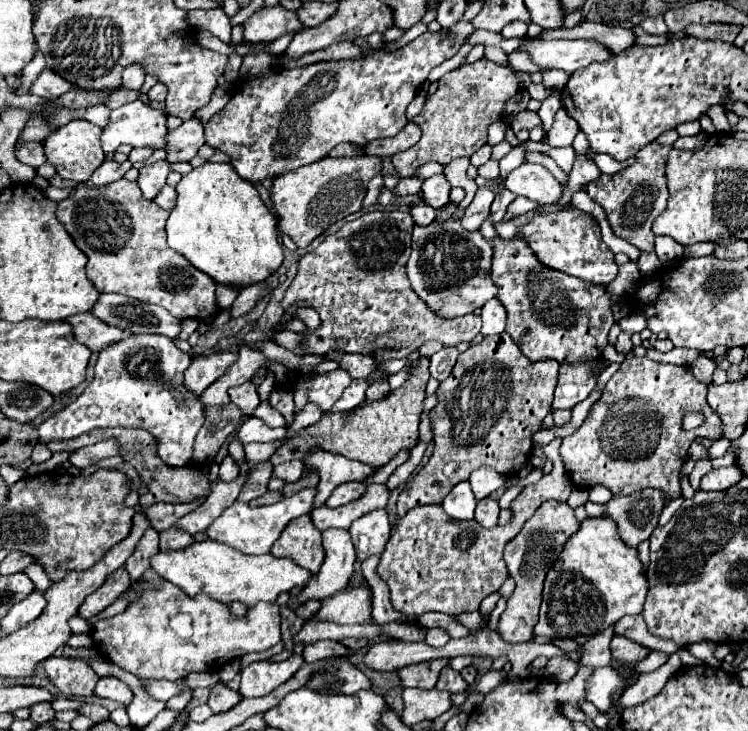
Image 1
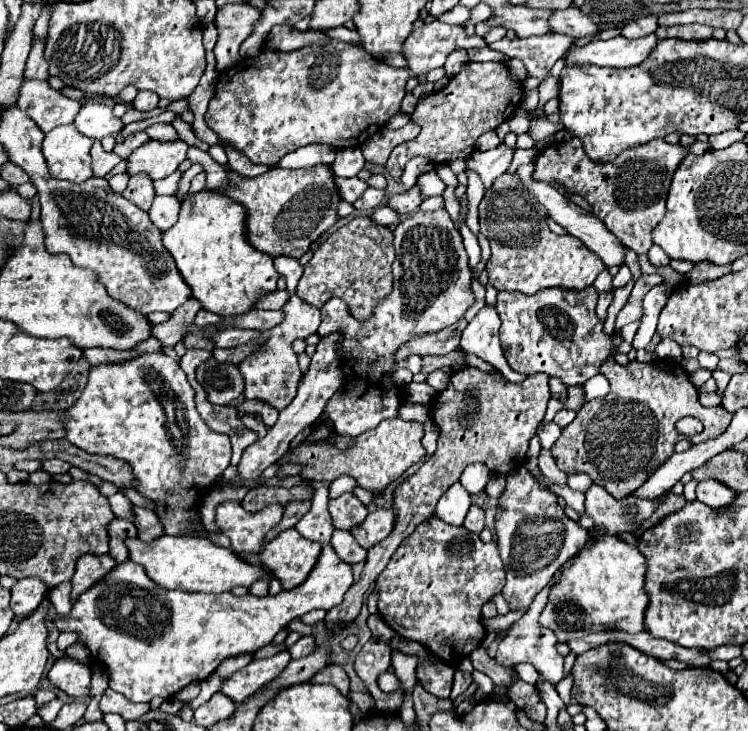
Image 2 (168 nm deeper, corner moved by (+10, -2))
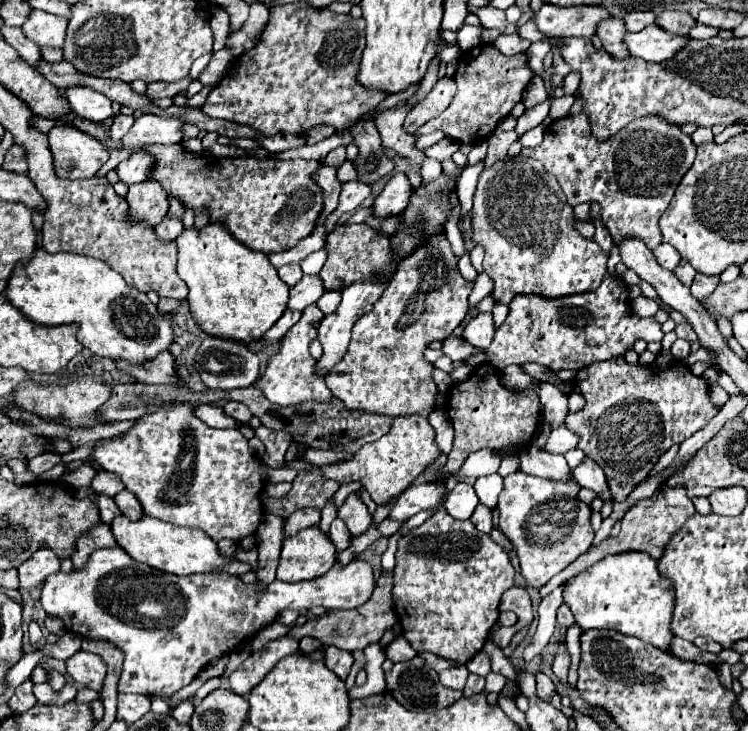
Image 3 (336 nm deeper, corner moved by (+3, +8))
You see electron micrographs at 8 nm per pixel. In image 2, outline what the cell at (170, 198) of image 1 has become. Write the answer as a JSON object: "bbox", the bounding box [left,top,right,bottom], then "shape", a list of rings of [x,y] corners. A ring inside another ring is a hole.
{"bbox":[149,196,181,232],"shape":[[[155,196],[153,206],[149,210],[149,218],[153,220],[153,224],[157,228],[161,228],[165,232],[167,228],[171,228],[177,222],[179,206],[181,204],[175,196]]]}

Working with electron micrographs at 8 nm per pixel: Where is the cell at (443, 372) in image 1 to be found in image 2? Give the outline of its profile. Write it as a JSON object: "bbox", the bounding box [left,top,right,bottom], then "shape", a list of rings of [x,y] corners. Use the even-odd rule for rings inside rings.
{"bbox":[427,370,449,392],"shape":[[[435,370],[435,372],[429,374],[427,384],[433,386],[437,392],[441,392],[441,390],[447,388],[447,384],[449,384],[449,374],[447,374],[445,370]]]}

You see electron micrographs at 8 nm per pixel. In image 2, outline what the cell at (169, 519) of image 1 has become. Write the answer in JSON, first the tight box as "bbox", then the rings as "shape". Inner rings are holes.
{"bbox":[109,492,133,522],"shape":[[[117,492],[115,496],[109,498],[109,504],[111,504],[111,510],[115,510],[117,518],[125,518],[127,522],[133,522],[133,504],[125,494]]]}

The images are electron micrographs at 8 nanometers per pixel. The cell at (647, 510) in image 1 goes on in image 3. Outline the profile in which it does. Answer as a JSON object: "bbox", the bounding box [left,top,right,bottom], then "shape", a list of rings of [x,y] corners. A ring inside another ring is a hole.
{"bbox":[572,458,608,494],"shape":[[[584,458],[580,466],[576,466],[572,470],[572,478],[582,486],[582,488],[590,488],[594,490],[596,494],[602,492],[602,490],[608,490],[608,484],[606,484],[606,476],[602,472],[602,468],[592,460],[592,458]]]}

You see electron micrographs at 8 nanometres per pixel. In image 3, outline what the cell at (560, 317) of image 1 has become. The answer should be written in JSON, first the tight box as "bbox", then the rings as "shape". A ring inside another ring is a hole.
{"bbox":[486,274,664,372],"shape":[[[606,274],[604,282],[594,292],[564,296],[548,300],[542,296],[516,296],[510,304],[510,314],[504,324],[496,330],[486,360],[504,370],[508,364],[538,362],[558,372],[560,366],[566,370],[582,370],[592,362],[608,360],[612,356],[624,356],[636,340],[660,342],[664,336],[660,324],[654,318],[640,318],[630,312],[628,318],[628,286]]]}

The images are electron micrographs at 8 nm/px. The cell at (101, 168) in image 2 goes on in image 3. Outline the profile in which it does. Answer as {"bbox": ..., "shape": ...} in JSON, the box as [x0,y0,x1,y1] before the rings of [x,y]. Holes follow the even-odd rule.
{"bbox":[110,114,134,142],"shape":[[[116,114],[114,116],[114,124],[110,126],[110,136],[114,142],[122,140],[124,134],[130,130],[130,126],[134,124],[134,116],[124,116],[124,114]]]}

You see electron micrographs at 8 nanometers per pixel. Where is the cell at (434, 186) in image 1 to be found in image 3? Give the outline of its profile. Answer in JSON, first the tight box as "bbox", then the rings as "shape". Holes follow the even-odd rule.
{"bbox":[372,174,412,218],"shape":[[[394,174],[390,178],[390,182],[386,184],[386,188],[376,196],[376,200],[372,204],[372,216],[374,218],[398,216],[406,208],[410,192],[412,192],[412,186],[406,180],[406,176]]]}

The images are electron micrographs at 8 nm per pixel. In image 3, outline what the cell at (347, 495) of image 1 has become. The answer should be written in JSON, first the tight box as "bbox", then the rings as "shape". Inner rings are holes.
{"bbox":[338,492,372,536],"shape":[[[356,492],[346,498],[342,508],[338,510],[338,516],[346,522],[348,532],[352,536],[364,534],[370,528],[370,524],[372,524],[372,516],[368,514],[368,508],[364,506],[364,502],[358,498]]]}

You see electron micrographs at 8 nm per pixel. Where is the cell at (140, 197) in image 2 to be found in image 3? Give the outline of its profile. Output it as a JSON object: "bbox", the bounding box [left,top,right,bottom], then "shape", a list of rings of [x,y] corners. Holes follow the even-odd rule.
{"bbox":[126,180,170,228],"shape":[[[152,180],[132,184],[126,200],[130,224],[144,222],[148,228],[156,228],[156,224],[160,224],[170,206],[166,192],[160,188],[160,184],[154,184]]]}

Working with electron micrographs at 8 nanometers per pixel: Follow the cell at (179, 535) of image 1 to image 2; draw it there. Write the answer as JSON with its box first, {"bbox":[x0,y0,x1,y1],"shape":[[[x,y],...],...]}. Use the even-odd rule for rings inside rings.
{"bbox":[135,506,165,542],"shape":[[[135,506],[135,514],[137,514],[135,526],[137,526],[139,540],[143,540],[143,542],[153,542],[153,540],[165,536],[165,528],[161,526],[159,518],[155,516],[155,512],[151,512],[151,510],[147,510],[147,508],[137,508],[137,506]]]}

